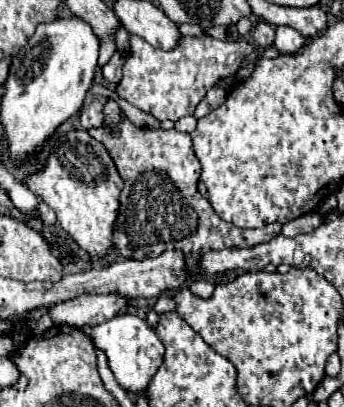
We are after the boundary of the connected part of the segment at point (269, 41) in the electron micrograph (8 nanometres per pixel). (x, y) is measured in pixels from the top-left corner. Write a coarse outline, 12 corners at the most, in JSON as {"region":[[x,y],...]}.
{"region":[[259,22],[251,36],[257,46],[269,48],[275,40],[275,28]]}

